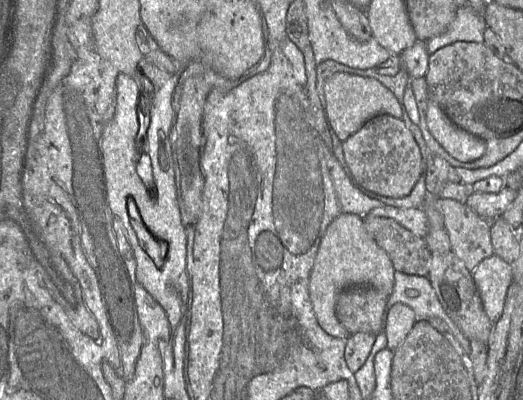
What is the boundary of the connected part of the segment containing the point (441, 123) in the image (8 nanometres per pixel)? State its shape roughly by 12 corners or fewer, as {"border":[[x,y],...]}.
{"border":[[429,95],[426,122],[457,160],[485,154],[486,141],[455,125]]}

